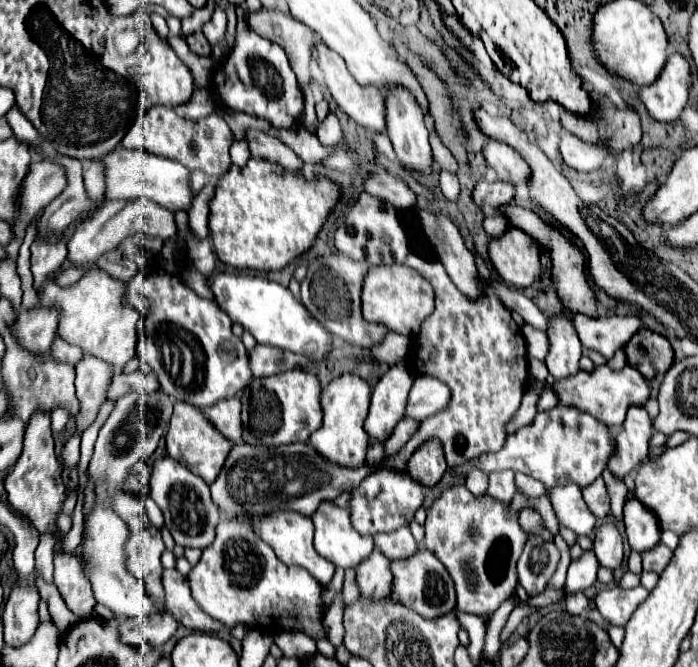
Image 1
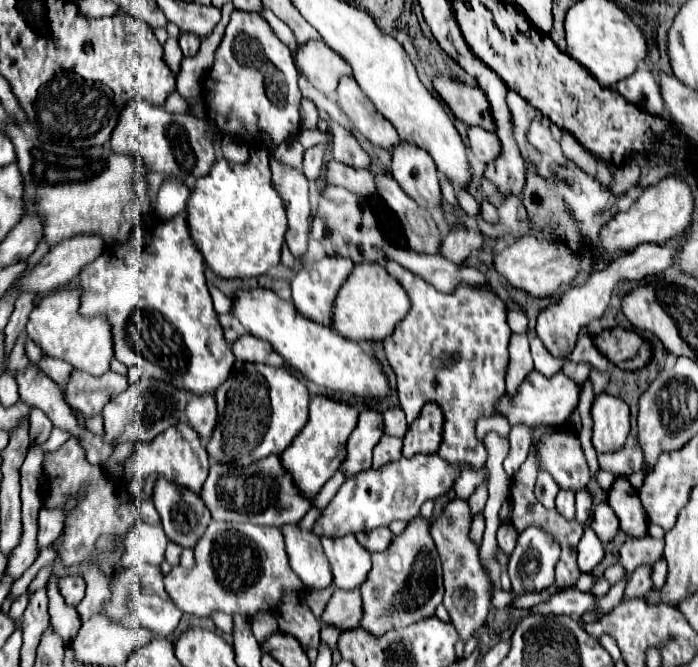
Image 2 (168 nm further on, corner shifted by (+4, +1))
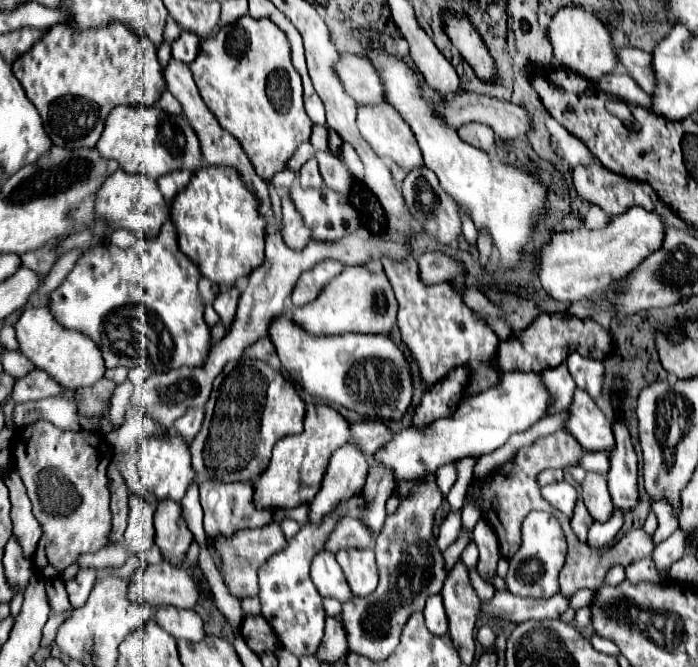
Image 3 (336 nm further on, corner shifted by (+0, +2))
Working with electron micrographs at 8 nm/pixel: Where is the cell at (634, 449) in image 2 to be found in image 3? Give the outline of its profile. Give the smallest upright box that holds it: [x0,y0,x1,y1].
[579,451,609,475]

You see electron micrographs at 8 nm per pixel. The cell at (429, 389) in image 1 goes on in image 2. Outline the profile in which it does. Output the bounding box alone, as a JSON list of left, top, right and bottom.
[385,406,407,436]

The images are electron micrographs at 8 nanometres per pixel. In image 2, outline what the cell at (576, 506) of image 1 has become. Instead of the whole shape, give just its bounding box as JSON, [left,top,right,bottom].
[555,490,575,520]

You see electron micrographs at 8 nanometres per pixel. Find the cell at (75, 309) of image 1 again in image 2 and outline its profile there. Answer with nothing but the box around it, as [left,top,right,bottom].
[27,286,115,376]

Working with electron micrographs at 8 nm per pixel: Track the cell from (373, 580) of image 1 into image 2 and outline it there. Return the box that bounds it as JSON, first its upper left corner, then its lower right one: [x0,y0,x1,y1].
[323,588,361,630]

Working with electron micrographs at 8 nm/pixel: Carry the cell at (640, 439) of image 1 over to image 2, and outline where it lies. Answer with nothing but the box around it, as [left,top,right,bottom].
[593,394,631,454]

